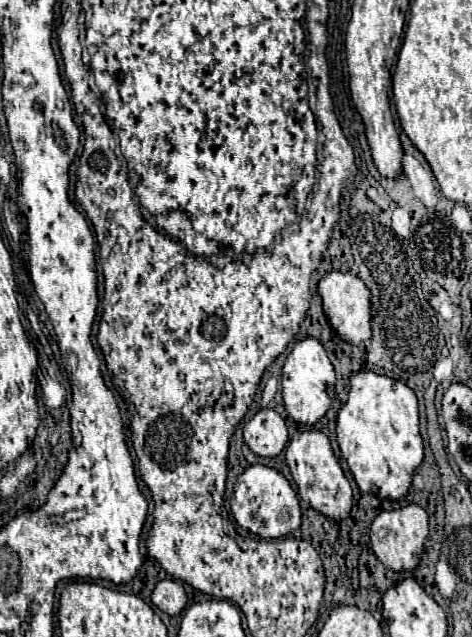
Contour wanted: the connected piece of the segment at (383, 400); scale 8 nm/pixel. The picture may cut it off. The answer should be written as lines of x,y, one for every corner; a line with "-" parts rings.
368,370
352,374
350,396
338,414
336,434
342,456
346,458
348,468
362,492
394,502
406,498
412,476
424,460
418,400
406,384

